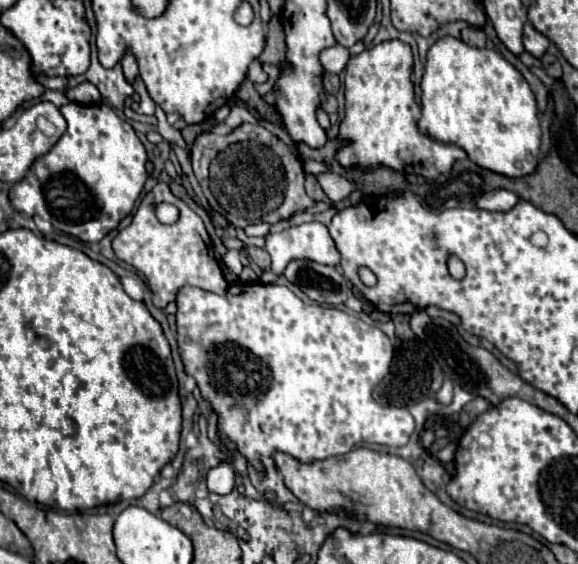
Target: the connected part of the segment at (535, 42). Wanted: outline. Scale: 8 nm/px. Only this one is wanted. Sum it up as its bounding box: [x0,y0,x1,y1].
[523,23,549,57]

